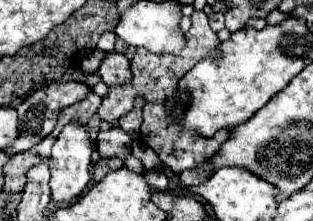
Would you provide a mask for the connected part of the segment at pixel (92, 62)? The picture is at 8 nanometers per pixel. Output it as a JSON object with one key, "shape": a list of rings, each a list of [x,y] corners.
{"shape":[[[93,50],[93,54],[89,54],[85,60],[81,60],[81,68],[85,72],[93,72],[93,70],[99,68],[99,64],[101,64],[103,58],[105,58],[105,54],[101,50]]]}

